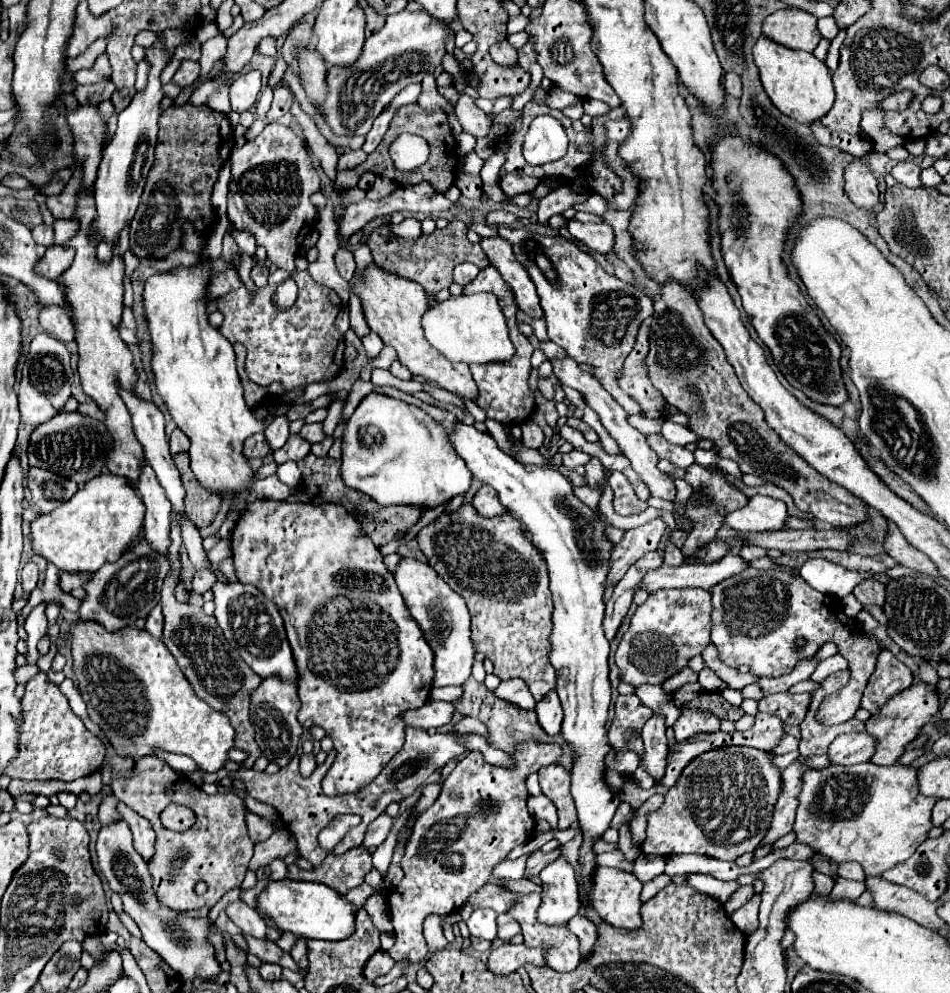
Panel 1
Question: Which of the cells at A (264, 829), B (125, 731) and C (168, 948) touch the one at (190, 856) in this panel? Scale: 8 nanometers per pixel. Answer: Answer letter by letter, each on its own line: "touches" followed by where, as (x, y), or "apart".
A: touches (247, 828)
B: touches (143, 756)
C: touches (155, 893)

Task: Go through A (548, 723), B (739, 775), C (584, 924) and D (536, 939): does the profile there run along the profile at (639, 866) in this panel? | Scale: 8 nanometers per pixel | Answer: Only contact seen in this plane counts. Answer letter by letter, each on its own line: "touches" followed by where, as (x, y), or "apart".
A: apart
B: touches (652, 855)
C: apart
D: apart

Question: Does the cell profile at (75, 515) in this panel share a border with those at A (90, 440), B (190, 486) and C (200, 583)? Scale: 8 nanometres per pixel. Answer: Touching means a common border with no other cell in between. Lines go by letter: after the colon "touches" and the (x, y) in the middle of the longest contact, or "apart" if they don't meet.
A: touches (91, 478)
B: apart
C: apart

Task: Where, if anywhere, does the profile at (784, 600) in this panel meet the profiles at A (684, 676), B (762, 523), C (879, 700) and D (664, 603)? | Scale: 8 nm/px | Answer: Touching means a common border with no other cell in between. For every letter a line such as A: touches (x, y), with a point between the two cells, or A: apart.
A: apart
B: apart
C: touches (868, 677)
D: touches (710, 616)

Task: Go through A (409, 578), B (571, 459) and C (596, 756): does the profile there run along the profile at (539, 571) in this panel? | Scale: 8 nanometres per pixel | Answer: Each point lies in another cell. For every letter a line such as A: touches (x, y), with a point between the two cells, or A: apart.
A: touches (458, 594)
B: apart
C: touches (549, 591)

